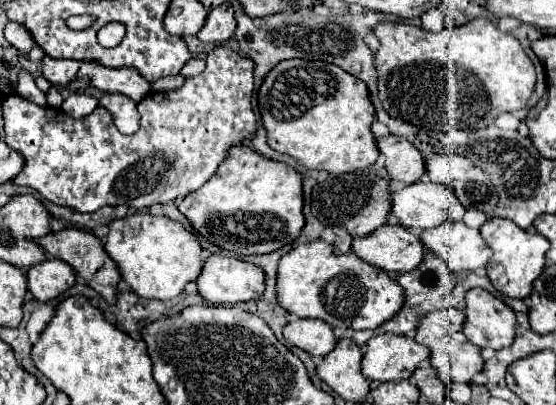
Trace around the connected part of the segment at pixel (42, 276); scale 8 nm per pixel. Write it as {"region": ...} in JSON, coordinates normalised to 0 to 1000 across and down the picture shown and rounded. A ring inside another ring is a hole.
{"region":[[[81,640],[49,669],[49,709],[70,748],[88,748],[135,704],[135,669],[106,640]]]}

